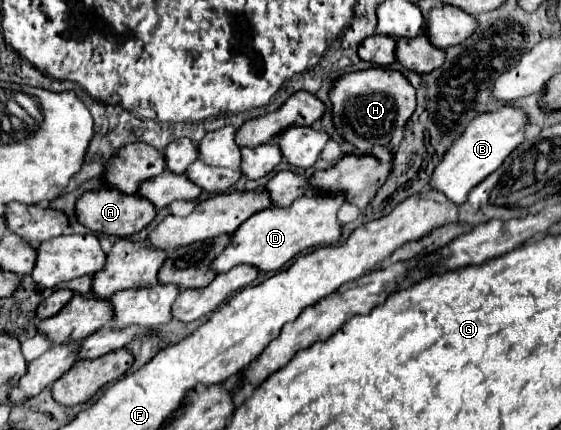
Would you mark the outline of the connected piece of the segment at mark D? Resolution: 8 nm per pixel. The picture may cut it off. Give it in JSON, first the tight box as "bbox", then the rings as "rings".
{"bbox":[211,194,343,274],"rings":[[[311,194],[301,196],[287,208],[265,208],[253,214],[235,230],[227,248],[211,262],[211,270],[215,270],[215,274],[223,274],[233,266],[247,264],[257,268],[259,274],[269,274],[281,270],[291,258],[307,248],[337,244],[341,238],[337,210],[343,202],[343,194]]]}

